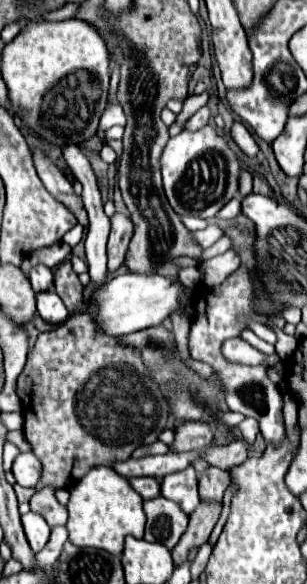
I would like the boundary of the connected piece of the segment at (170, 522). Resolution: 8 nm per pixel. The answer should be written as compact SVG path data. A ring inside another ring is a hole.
M164 497L144 501L144 511L148 517L144 541L162 543L172 551L188 527L188 515L174 501Z

